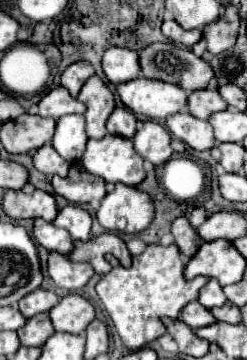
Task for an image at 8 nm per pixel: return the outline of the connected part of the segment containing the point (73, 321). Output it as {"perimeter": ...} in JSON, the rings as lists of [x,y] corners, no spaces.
{"perimeter":[[[67,294],[49,314],[57,332],[81,334],[95,318],[95,308],[87,298],[79,294]]]}

